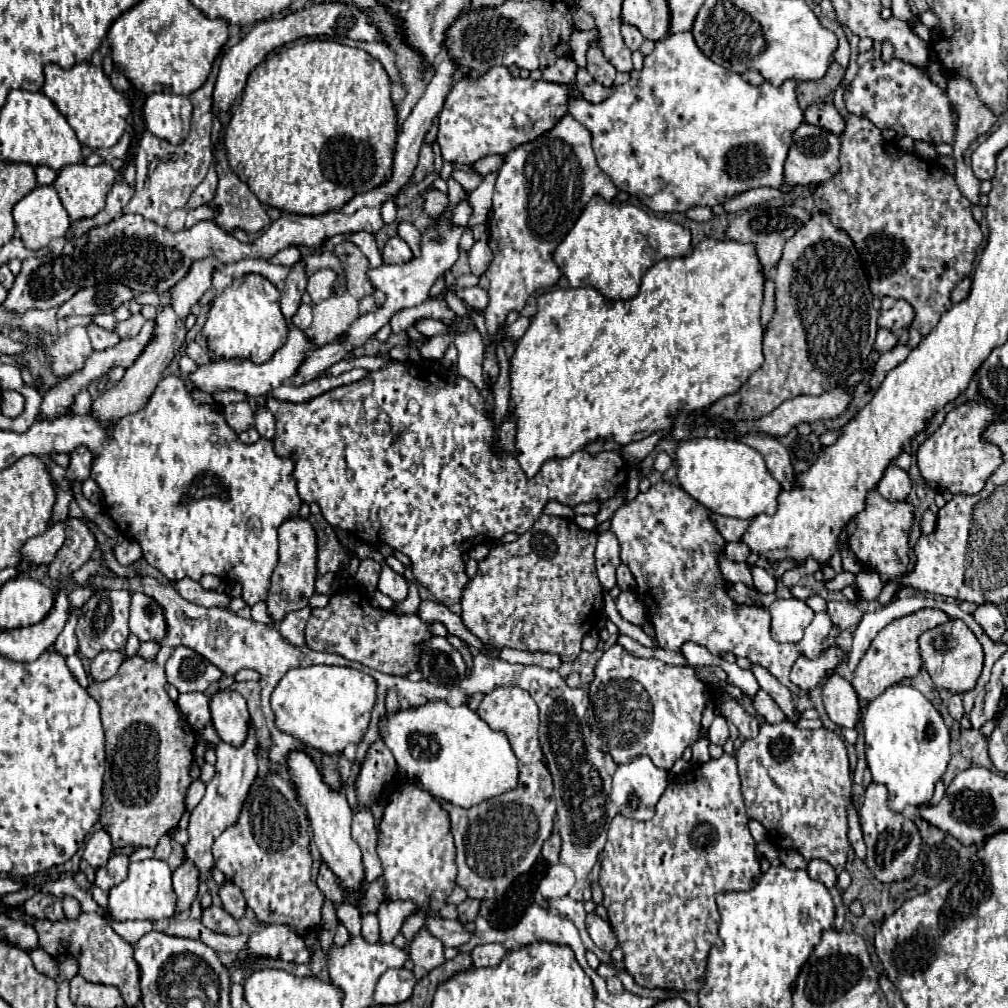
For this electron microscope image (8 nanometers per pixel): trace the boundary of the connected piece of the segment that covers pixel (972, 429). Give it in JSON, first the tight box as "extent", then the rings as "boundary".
{"extent":[918,401,1002,493],"boundary":[[[968,401],[946,415],[942,427],[924,441],[918,449],[918,467],[926,483],[934,489],[950,489],[952,493],[974,493],[982,489],[982,483],[994,473],[994,467],[1002,463],[1002,453],[998,447],[990,447],[990,443],[982,443],[982,431],[992,423],[994,409],[990,405]]]}

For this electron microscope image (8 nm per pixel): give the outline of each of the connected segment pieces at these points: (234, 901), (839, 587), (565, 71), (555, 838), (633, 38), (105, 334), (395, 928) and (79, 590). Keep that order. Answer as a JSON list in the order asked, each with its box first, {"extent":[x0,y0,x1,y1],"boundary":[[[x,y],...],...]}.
[{"extent":[220,883,246,919],"boundary":[[[226,883],[220,889],[220,899],[224,909],[234,917],[234,919],[242,919],[244,911],[246,911],[246,899],[242,895],[242,891],[238,887],[234,887],[234,883]]]},{"extent":[825,571,856,591],"boundary":[[[848,571],[840,573],[834,581],[825,581],[826,587],[831,591],[842,591],[846,585],[854,587],[854,583],[856,583],[856,575],[854,573],[848,573]]]},{"extent":[542,57,578,85],"boundary":[[[558,57],[552,67],[548,67],[548,69],[542,71],[542,79],[544,81],[552,81],[552,83],[570,85],[576,79],[576,71],[578,71],[578,67],[576,67],[574,59],[570,59],[570,57]]]},{"extent":[542,831,562,863],"boundary":[[[554,831],[550,835],[550,839],[544,843],[542,847],[542,855],[548,863],[558,863],[560,861],[560,849],[562,849],[562,839],[558,835],[558,831]]]},{"extent":[622,25,644,51],"boundary":[[[622,25],[622,37],[624,37],[624,43],[628,45],[628,49],[632,49],[632,51],[640,49],[640,45],[644,41],[642,33],[632,25]]]},{"extent":[88,325,120,351],"boundary":[[[88,325],[88,335],[90,335],[94,351],[104,351],[104,349],[120,343],[120,337],[114,331],[106,331],[106,329],[100,329],[96,325]]]},{"extent":[378,901,414,943],"boundary":[[[384,901],[378,909],[378,921],[380,921],[380,941],[390,943],[398,933],[402,923],[414,913],[414,903],[410,901]]]},{"extent":[68,587,96,611],"boundary":[[[76,587],[70,595],[68,595],[68,601],[70,601],[70,611],[78,609],[84,605],[84,601],[96,591],[96,587]]]}]

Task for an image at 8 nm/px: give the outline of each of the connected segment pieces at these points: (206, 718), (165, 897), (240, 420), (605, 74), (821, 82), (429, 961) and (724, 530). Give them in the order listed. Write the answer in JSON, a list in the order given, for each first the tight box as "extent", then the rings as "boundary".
[{"extent":[176,693,212,729],"boundary":[[[186,693],[180,695],[176,701],[180,713],[186,717],[186,721],[196,729],[204,729],[212,723],[210,719],[210,699],[204,693]]]},{"extent":[108,859,174,921],"boundary":[[[144,859],[128,865],[128,877],[108,891],[108,909],[116,921],[128,919],[170,919],[174,917],[172,871],[166,861]]]},{"extent":[222,401,254,433],"boundary":[[[248,401],[230,403],[230,405],[226,405],[222,411],[224,411],[224,417],[226,417],[226,423],[228,423],[236,433],[242,433],[242,431],[248,431],[250,427],[254,427],[254,411],[252,411],[252,407],[248,405]]]},{"extent":[586,39,616,87],"boundary":[[[592,39],[590,41],[590,47],[588,47],[588,53],[586,53],[586,59],[588,59],[588,73],[602,85],[606,87],[612,87],[614,83],[614,77],[616,77],[616,69],[614,65],[604,57],[602,49],[600,49],[600,39]]]},{"extent":[796,61,844,109],"boundary":[[[832,61],[822,79],[798,83],[798,87],[796,87],[798,105],[804,109],[810,103],[830,103],[834,89],[840,85],[842,77],[844,77],[844,69],[836,61]]]},{"extent":[410,929,444,979],"boundary":[[[420,929],[416,939],[410,947],[410,959],[414,961],[414,975],[416,979],[422,979],[432,969],[442,965],[444,959],[444,945],[440,939],[434,939],[426,929]]]},{"extent":[710,513,750,543],"boundary":[[[710,513],[710,519],[726,543],[738,541],[742,537],[742,531],[746,531],[746,523],[750,523],[750,521],[742,521],[736,517],[722,517],[716,513]]]}]

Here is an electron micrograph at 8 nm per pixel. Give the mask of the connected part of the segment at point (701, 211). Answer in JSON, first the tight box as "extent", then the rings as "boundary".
{"extent":[686,207,714,221],"boundary":[[[692,207],[686,211],[686,215],[692,219],[692,221],[710,221],[714,217],[712,213],[712,207]]]}

